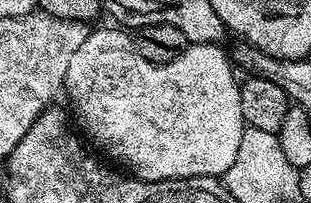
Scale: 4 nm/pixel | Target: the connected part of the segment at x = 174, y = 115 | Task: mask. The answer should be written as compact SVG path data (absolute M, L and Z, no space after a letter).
M90 29L87 40L83 40L83 44L79 44L79 49L75 51L71 65L67 67L63 94L64 97L69 97L69 102L73 105L71 114L75 119L76 125L79 127L80 133L84 135L94 147L97 145L98 148L96 147L96 149L98 151L106 150L106 152L114 158L114 160L112 159L114 163L122 162L122 164L117 164L124 167L132 177L141 178L144 182L162 182L163 180L175 180L176 178L217 178L218 176L223 176L227 172L227 168L231 168L231 164L235 161L235 156L238 155L239 142L246 128L245 121L243 120L243 104L241 103L239 78L236 78L238 75L235 73L233 63L229 60L228 53L226 53L224 49L220 50L222 48L220 45L199 42L189 44L177 58L170 62L163 64L151 63L139 54L139 50L134 42L134 35L130 33L128 29L120 29L121 30Z

